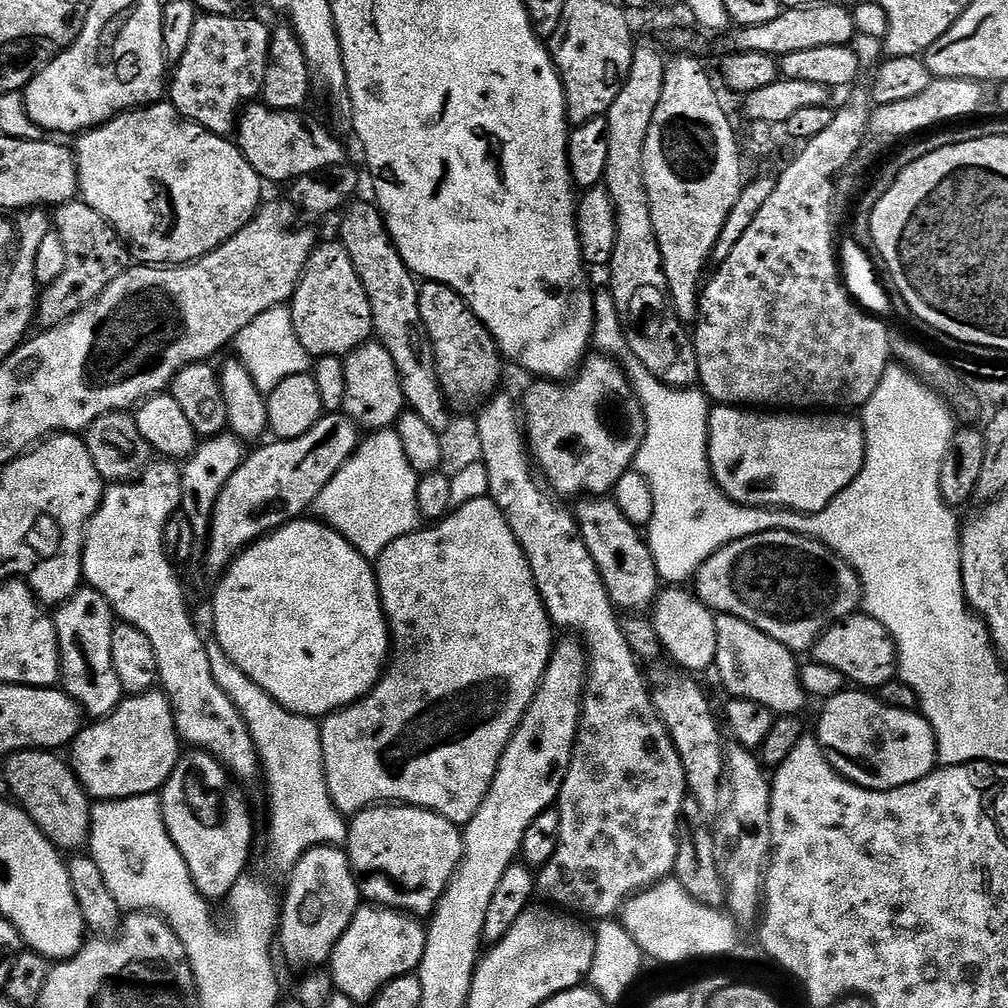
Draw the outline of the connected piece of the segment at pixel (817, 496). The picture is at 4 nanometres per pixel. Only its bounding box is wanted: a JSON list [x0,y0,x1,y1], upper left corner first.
[708,406,864,512]

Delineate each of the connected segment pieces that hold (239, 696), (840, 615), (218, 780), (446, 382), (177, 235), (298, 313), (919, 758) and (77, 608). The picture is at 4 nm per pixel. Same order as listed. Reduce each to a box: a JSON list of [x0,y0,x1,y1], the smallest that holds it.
[[208,642,349,870],[694,532,862,654],[162,750,252,902],[418,282,502,409],[74,102,265,266],[290,242,373,358],[814,690,937,792],[54,586,126,721]]

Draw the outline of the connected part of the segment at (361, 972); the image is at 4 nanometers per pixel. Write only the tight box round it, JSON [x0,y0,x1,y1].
[330,906,427,1006]

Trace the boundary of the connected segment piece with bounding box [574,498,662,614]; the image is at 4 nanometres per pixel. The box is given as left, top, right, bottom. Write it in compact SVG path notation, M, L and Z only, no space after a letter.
M584 498L577 504L580 505L574 508L574 515L580 526L580 536L602 574L602 582L613 605L620 610L625 608L628 614L647 613L662 591L662 581L641 529L618 510L615 499Z

